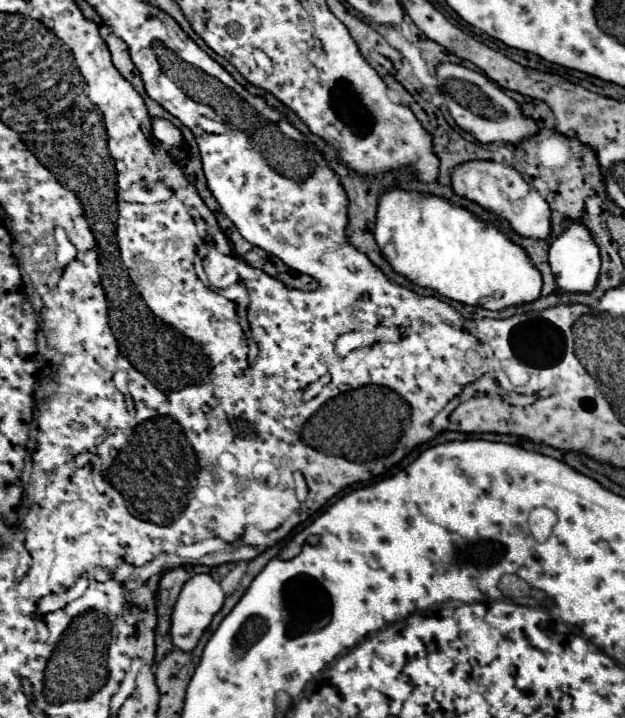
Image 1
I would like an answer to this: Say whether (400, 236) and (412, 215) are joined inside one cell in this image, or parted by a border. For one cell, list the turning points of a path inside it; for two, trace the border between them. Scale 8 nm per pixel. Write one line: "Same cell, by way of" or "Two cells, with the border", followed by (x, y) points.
Same cell, by way of (407, 226)

